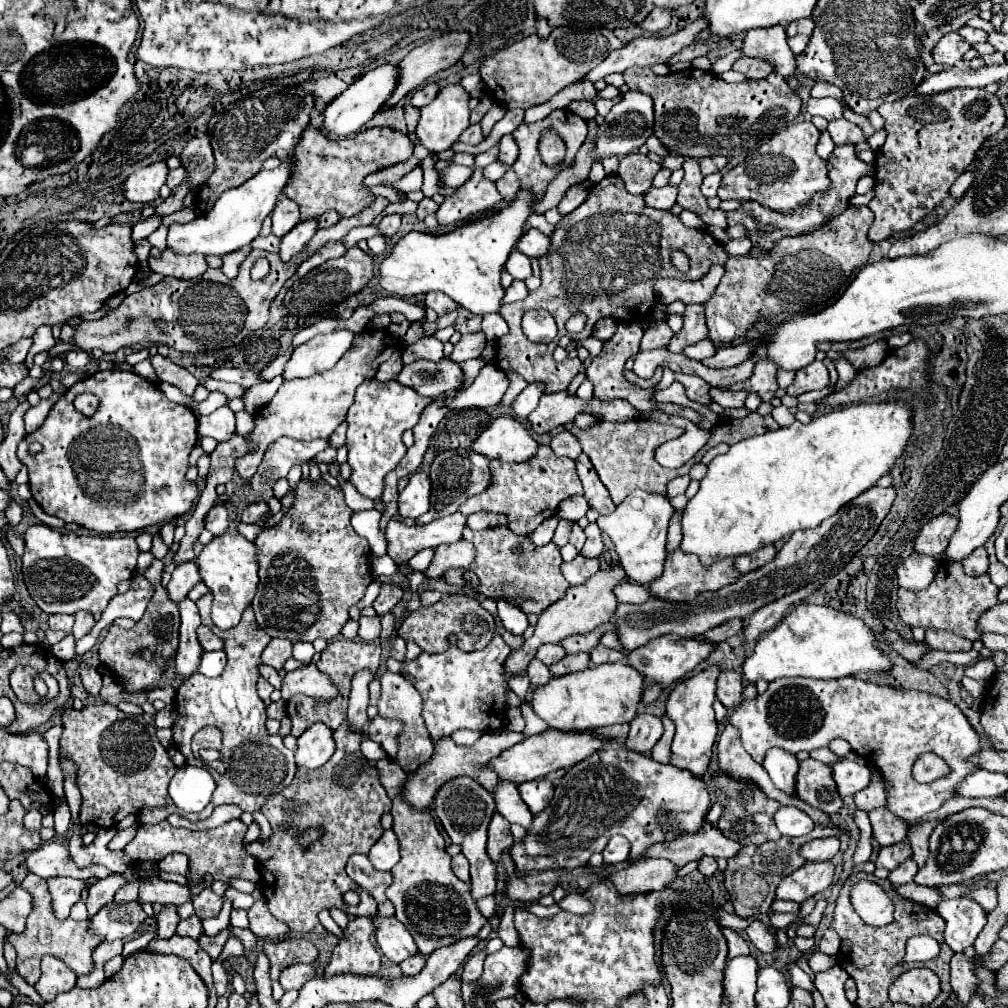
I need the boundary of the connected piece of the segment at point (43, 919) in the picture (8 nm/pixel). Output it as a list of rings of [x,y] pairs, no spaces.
[[[28,875],[22,885],[30,895],[32,895],[32,913],[28,915],[28,923],[26,923],[26,931],[22,935],[10,935],[8,941],[10,945],[16,949],[18,959],[18,975],[28,983],[34,985],[40,979],[40,959],[42,955],[54,955],[60,957],[72,971],[76,971],[78,975],[84,975],[88,971],[92,971],[92,951],[94,947],[98,947],[104,939],[100,939],[100,935],[92,935],[88,921],[74,921],[74,919],[56,919],[52,913],[52,905],[50,905],[50,893],[46,887],[46,881],[36,877],[36,875]]]

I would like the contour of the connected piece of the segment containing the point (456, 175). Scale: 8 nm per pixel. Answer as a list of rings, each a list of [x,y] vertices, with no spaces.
[[[450,163],[444,171],[438,171],[438,179],[446,185],[446,187],[460,187],[462,183],[466,183],[472,175],[470,167],[458,165],[458,163]]]

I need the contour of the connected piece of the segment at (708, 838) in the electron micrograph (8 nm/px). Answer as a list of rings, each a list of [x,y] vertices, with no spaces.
[[[704,823],[696,835],[680,835],[680,839],[672,839],[668,843],[654,843],[648,851],[644,851],[644,859],[668,859],[676,867],[684,867],[688,861],[700,859],[700,855],[732,859],[740,853],[740,849],[742,845],[722,835],[716,825]]]

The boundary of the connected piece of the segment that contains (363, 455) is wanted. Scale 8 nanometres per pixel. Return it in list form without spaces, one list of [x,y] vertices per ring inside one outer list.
[[[368,379],[356,389],[356,401],[348,411],[348,433],[346,433],[346,447],[348,447],[348,463],[352,467],[350,481],[360,491],[360,495],[368,499],[378,499],[382,495],[384,477],[392,471],[406,453],[402,443],[402,433],[412,429],[422,411],[432,403],[432,399],[418,395],[414,389],[400,385],[398,381],[378,381]]]

